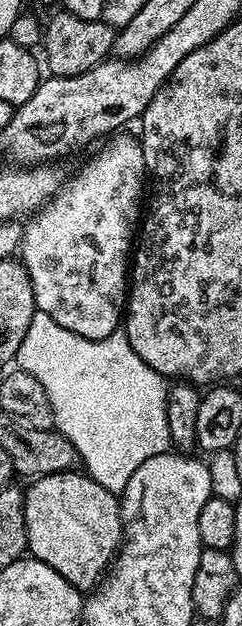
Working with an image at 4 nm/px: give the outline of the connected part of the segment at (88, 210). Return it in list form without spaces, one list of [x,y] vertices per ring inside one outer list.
[[[125,135],[110,136],[102,144],[106,145],[66,185],[64,182],[58,188],[49,204],[28,218],[21,235],[19,260],[27,267],[27,275],[31,275],[38,310],[51,315],[59,327],[75,331],[75,335],[83,335],[83,339],[92,341],[107,339],[118,332],[122,324],[127,286],[131,280],[131,250],[143,213],[141,192],[147,189],[141,142],[136,136],[121,136]]]

